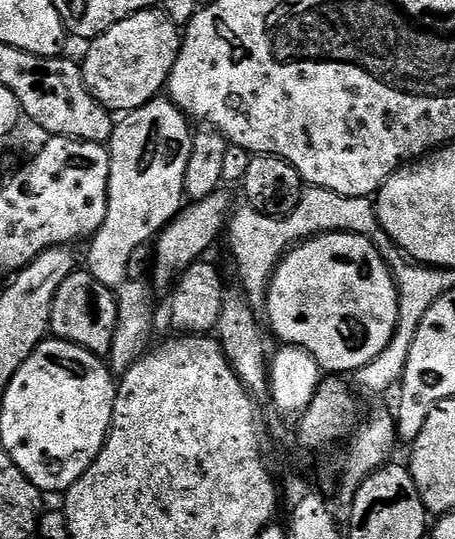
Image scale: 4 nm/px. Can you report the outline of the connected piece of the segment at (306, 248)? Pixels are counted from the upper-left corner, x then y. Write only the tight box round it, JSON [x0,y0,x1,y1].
[265,230,399,374]

